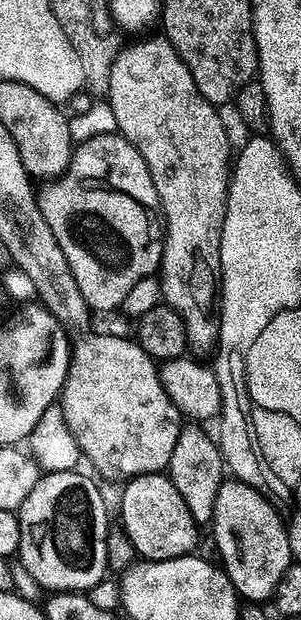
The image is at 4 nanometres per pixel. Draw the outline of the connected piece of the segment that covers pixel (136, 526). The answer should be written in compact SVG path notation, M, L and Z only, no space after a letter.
M162 472L131 476L122 488L122 521L120 527L142 560L171 560L195 551L200 539L199 525L194 523L188 506Z

